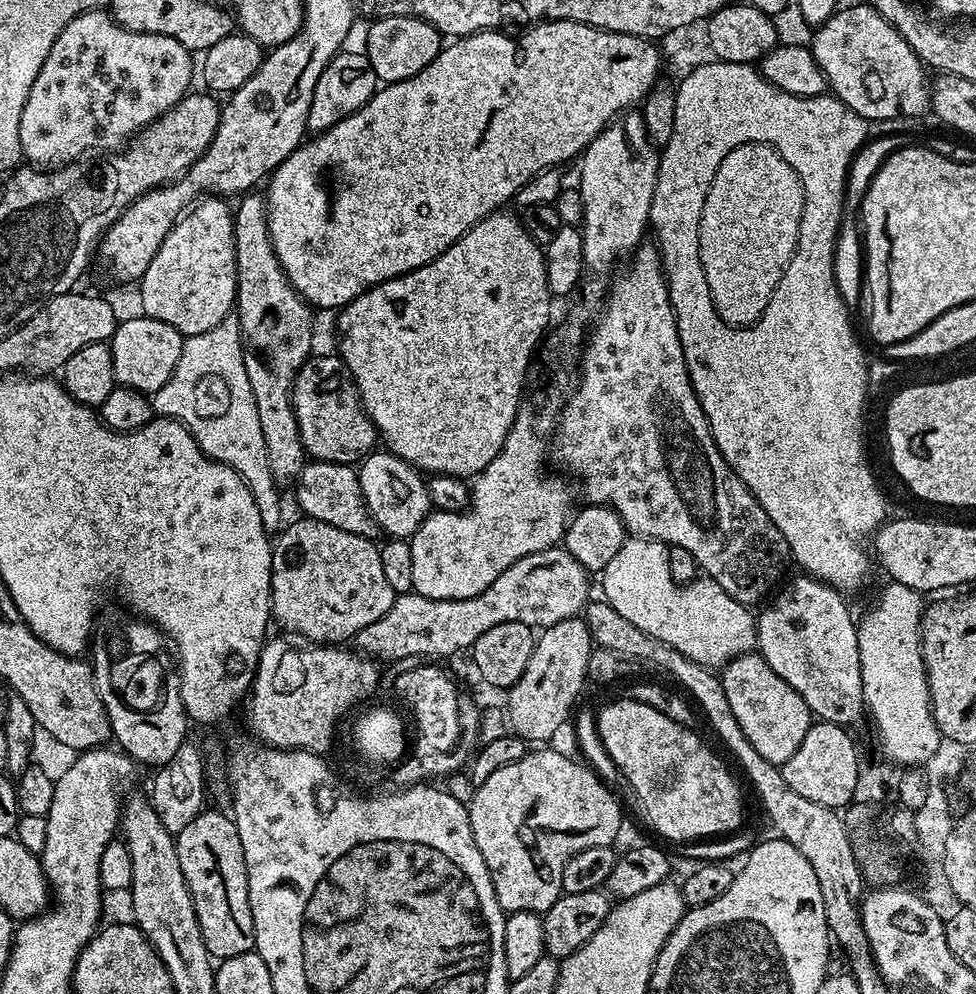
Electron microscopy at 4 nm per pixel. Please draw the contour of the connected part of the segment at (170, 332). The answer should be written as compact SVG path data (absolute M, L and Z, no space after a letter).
M143 314L135 315L117 323L116 333L110 341L114 374L117 385L151 394L166 386L166 382L174 374L174 366L178 366L185 337L174 330L174 326L166 326L166 322L158 322Z

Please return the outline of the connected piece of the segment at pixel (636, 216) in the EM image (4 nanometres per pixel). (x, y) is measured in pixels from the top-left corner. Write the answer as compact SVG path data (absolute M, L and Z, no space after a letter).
M632 110L600 131L598 138L594 138L594 142L590 142L588 149L579 157L579 164L578 191L584 234L584 267L589 273L604 272L615 260L623 261L625 257L635 252L645 239L644 231L646 233L649 231L648 215L654 198L660 152L646 134L643 115L639 111Z

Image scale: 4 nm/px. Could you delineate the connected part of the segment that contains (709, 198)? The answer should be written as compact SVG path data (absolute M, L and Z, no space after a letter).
M746 143L730 150L710 182L700 219L700 261L710 286L710 298L716 312L728 324L746 328L756 323L766 310L786 266L792 261L802 226L804 183L800 175L770 144Z

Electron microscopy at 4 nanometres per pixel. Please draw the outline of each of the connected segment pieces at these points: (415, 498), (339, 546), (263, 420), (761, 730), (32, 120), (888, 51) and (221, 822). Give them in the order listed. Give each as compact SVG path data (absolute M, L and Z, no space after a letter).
M373 450L359 461L358 475L362 498L377 529L388 538L410 538L433 507L425 477L400 456L387 450Z
M299 518L292 525L285 527L275 537L272 546L272 615L293 637L305 636L305 641L313 644L340 646L351 641L358 630L366 630L370 622L378 622L382 614L390 610L396 601L397 593L390 590L382 571L380 549L367 536L346 534L338 526L326 522Z
M244 194L235 205L232 224L234 225L234 246L236 247L236 302L234 315L240 319L240 337L244 347L246 378L250 378L250 390L254 390L254 406L258 406L258 422L262 426L262 438L266 438L266 459L270 462L270 474L274 474L277 485L294 482L306 463L302 438L298 434L298 422L292 409L292 383L308 357L313 355L312 315L313 309L294 290L286 278L270 238L268 225L268 202L263 195Z
M759 654L739 656L732 661L723 669L722 683L726 702L730 702L730 710L738 726L742 726L742 734L746 734L750 746L754 746L762 758L774 765L783 766L790 754L802 746L802 738L806 738L806 730L810 730L814 722L812 711L798 690L774 674L774 670L770 670L764 657Z
M108 10L78 14L66 22L62 34L54 38L54 46L50 46L50 54L46 54L46 62L42 62L22 106L20 150L23 159L29 165L51 170L87 157L87 152L111 154L123 148L133 136L189 95L193 87L192 72L194 76L193 53L182 46L178 38L126 30Z
M866 2L843 8L833 12L825 24L819 25L810 41L812 57L818 62L831 95L869 122L892 120L896 115L920 116L927 113L930 108L930 80L924 77L925 65L916 57L906 38L902 38L892 23Z
M203 810L175 837L178 862L182 862L182 874L192 895L206 950L217 961L253 951L254 918L250 914L246 858L236 821L227 811Z

